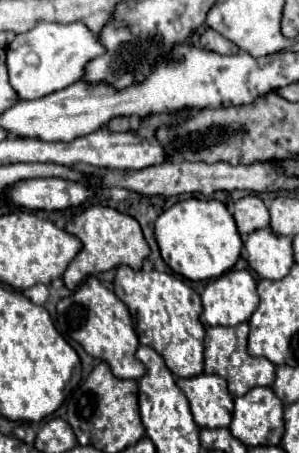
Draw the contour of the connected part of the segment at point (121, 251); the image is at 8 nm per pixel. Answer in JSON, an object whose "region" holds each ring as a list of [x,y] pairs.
{"region":[[[91,205],[85,211],[81,211],[79,215],[75,215],[67,223],[65,229],[83,243],[83,249],[77,253],[77,257],[71,261],[71,265],[67,267],[67,271],[63,275],[65,287],[71,291],[75,291],[83,283],[83,279],[87,279],[89,275],[97,275],[97,273],[109,271],[119,265],[129,265],[131,269],[137,271],[137,269],[141,269],[143,261],[151,253],[139,223],[131,215],[123,215],[111,207]]]}

